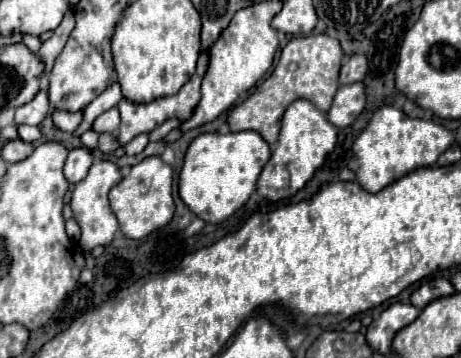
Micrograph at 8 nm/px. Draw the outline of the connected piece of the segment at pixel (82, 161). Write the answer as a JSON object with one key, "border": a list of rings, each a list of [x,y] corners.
{"border":[[[75,148],[69,152],[65,162],[65,178],[73,184],[81,182],[87,176],[87,170],[93,164],[93,152],[89,148]]]}

